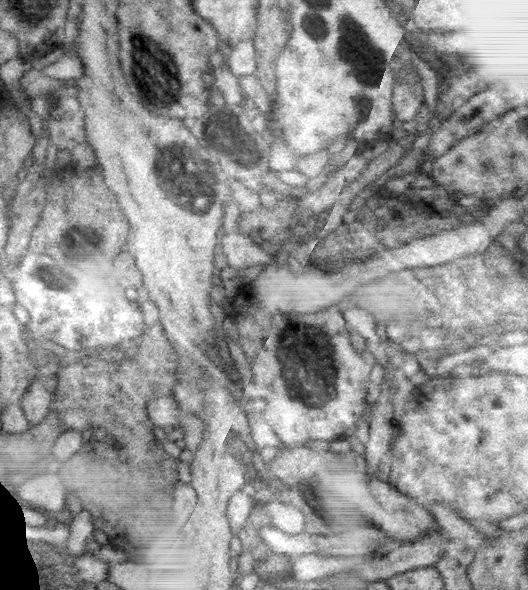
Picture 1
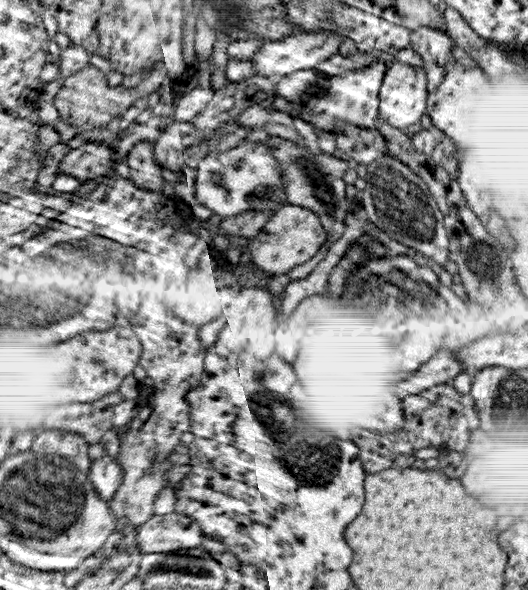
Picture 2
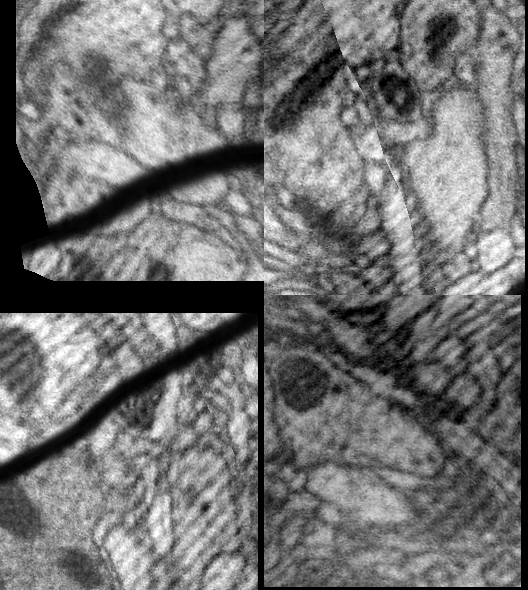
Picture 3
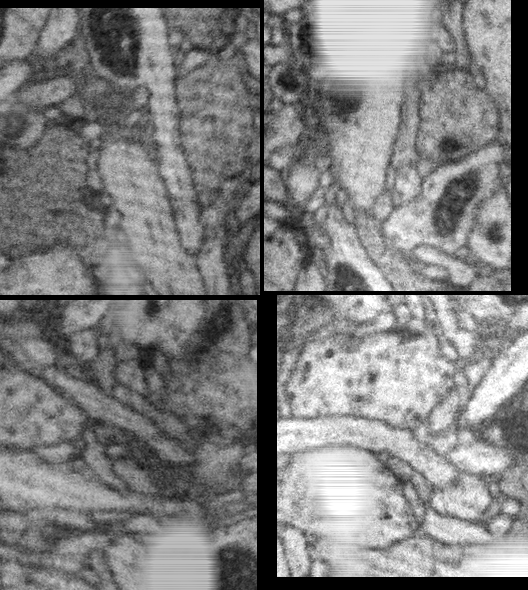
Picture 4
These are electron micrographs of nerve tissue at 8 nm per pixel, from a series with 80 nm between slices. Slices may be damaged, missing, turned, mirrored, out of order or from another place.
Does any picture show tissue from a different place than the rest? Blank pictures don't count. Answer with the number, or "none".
2

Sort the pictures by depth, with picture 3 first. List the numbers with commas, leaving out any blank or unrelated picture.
3, 4, 1

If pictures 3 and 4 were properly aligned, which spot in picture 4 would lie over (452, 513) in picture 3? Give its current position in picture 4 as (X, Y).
(100, 475)

